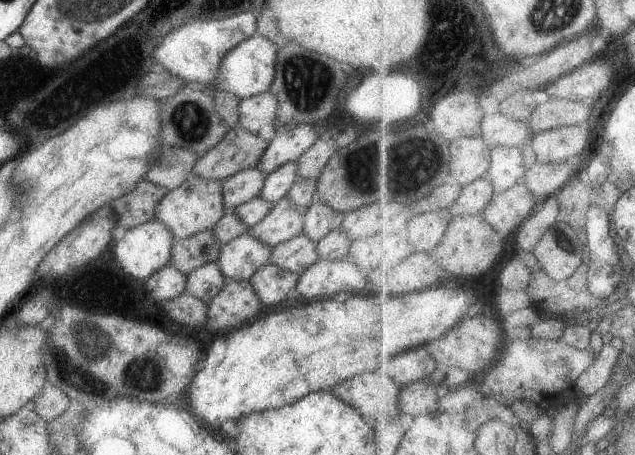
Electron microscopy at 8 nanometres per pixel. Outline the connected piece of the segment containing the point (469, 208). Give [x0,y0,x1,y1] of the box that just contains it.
[453,179,495,215]

